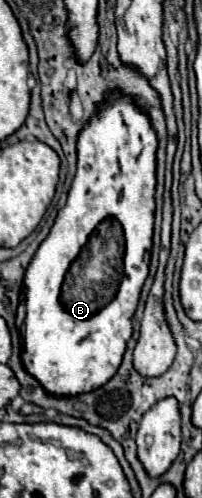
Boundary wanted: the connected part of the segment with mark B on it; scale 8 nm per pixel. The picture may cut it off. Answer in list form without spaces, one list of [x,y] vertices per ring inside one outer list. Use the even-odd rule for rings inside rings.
[[[117,91],[107,97],[107,101],[99,107],[99,113],[85,125],[77,139],[77,173],[67,203],[59,211],[47,239],[39,245],[25,271],[17,307],[17,329],[23,333],[21,363],[49,395],[67,397],[95,391],[95,387],[103,387],[103,383],[107,383],[107,379],[111,379],[111,375],[119,369],[127,339],[131,339],[133,333],[131,319],[139,303],[139,293],[149,273],[155,211],[155,149],[157,137],[149,117],[133,103],[131,97],[119,95]],[[105,219],[117,221],[123,229],[121,263],[101,263],[101,271],[85,273],[83,267],[75,267],[77,257],[87,245],[91,233]]]

